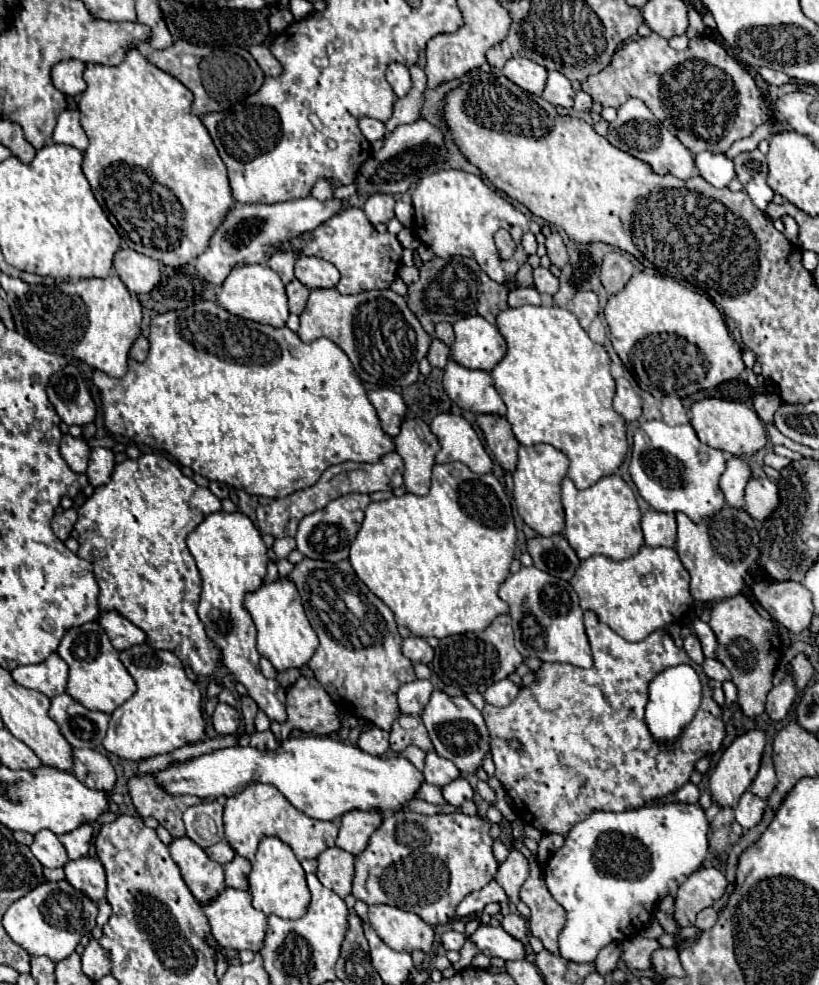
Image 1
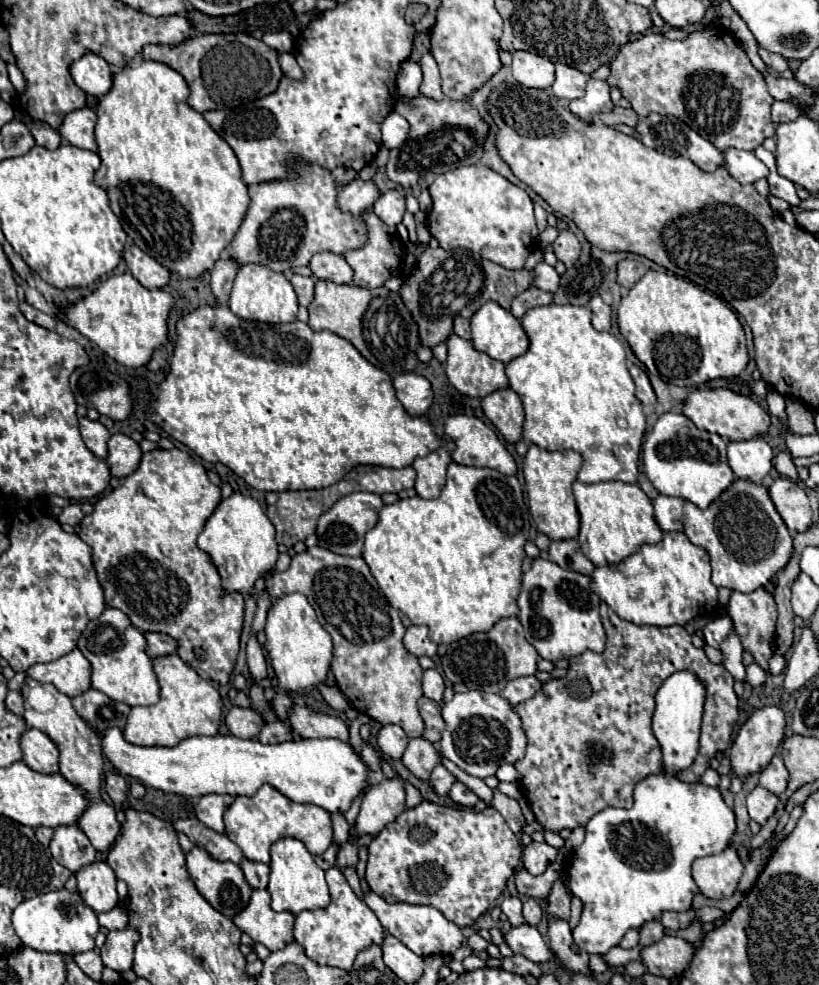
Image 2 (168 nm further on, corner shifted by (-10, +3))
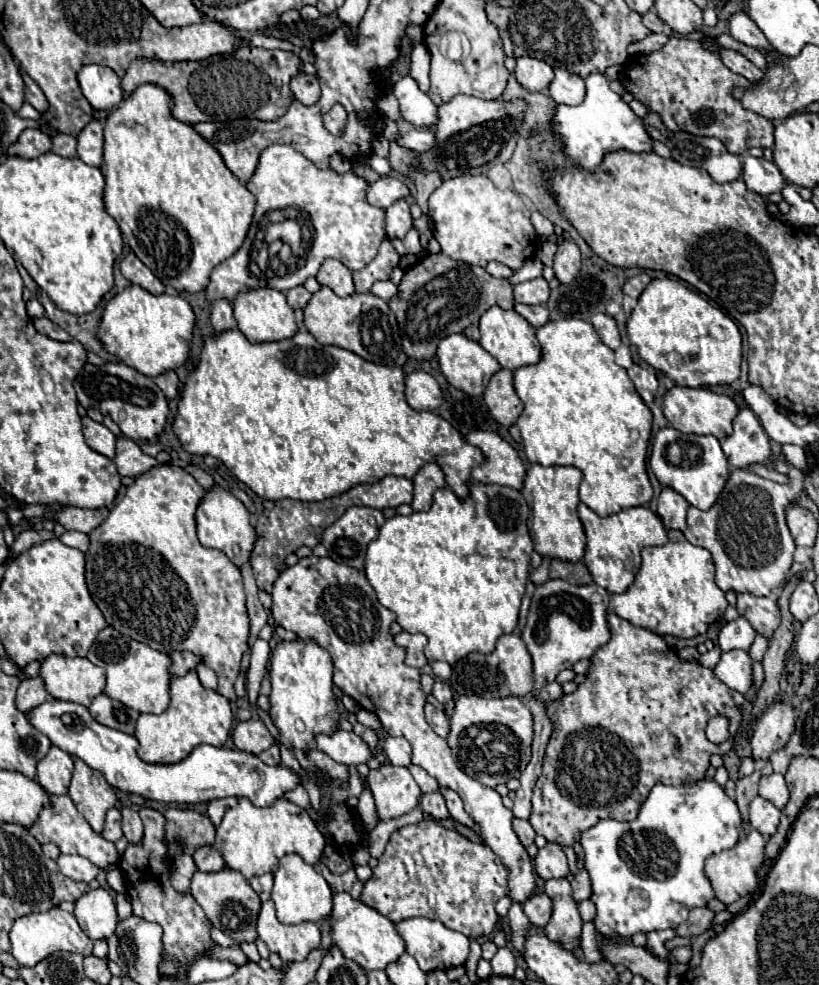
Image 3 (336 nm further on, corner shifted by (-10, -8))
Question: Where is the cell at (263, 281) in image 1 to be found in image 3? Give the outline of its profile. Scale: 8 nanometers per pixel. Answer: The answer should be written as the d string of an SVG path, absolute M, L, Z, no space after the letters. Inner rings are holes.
M250 289L238 293L238 297L232 301L234 307L234 317L238 323L238 329L246 335L248 341L252 343L262 343L262 341L280 341L292 337L298 327L296 327L296 317L292 307L286 303L286 295L276 289Z

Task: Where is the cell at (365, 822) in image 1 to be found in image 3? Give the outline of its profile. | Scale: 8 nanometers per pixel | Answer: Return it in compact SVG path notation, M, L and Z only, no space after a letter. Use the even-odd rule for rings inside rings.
M380 765L380 769L370 771L368 775L368 783L376 801L376 813L378 813L378 821L390 821L396 817L402 817L404 813L412 811L418 801L420 801L420 787L416 785L416 781L412 779L410 771L406 767L396 767L396 765Z

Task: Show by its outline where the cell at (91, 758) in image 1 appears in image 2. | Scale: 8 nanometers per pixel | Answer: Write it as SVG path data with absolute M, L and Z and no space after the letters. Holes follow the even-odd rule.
M108 774L106 780L104 780L104 790L106 794L112 798L114 806L116 808L122 808L124 802L126 802L126 794L128 794L128 782L124 776L120 774Z

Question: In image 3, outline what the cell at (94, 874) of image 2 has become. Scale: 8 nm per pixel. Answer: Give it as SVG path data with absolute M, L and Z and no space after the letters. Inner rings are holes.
M104 887L90 889L76 901L74 917L90 939L108 939L118 925L116 901Z

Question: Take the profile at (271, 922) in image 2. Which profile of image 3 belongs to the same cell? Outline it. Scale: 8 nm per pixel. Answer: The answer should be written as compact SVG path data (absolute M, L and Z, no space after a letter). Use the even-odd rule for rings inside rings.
M262 903L258 923L258 939L262 939L270 953L278 953L282 961L304 961L306 955L320 945L320 931L316 923L284 925L276 919L274 903Z

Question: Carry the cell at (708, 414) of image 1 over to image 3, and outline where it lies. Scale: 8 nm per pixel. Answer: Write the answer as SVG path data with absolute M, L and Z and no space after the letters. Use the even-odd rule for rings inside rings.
M674 387L664 397L664 415L670 425L682 433L696 433L696 435L714 435L716 439L724 439L732 435L732 423L738 415L738 405L728 395L716 395L710 389L698 387Z

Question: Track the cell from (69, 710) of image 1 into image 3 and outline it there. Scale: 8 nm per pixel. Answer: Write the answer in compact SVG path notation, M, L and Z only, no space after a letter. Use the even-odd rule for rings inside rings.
M104 693L98 695L96 699L92 699L92 705L88 707L88 711L90 711L90 715L92 715L100 725L118 729L118 731L128 733L128 735L134 733L134 725L136 725L138 713L136 713L134 709L124 707L124 705L118 703L118 701L112 701L112 699L106 697Z

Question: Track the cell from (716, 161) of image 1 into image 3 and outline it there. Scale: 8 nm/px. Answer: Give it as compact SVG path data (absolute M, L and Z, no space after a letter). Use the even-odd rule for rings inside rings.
M752 155L742 157L742 181L746 183L748 191L758 193L758 195L770 195L782 189L784 179L778 167L770 161L756 159Z

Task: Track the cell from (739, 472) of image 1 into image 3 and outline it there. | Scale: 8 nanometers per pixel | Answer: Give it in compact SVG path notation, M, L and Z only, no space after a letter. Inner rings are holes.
M750 407L740 409L734 421L734 433L722 441L722 451L736 469L748 469L754 463L770 463L770 439Z

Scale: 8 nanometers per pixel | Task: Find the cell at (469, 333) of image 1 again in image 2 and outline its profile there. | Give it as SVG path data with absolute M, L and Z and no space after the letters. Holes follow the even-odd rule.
M492 300L472 316L472 342L504 364L522 356L530 344L520 320Z

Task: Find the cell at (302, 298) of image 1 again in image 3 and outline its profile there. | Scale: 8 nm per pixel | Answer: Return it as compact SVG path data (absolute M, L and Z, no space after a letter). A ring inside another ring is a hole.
M294 287L294 289L286 291L286 297L288 297L288 305L292 309L304 309L308 305L308 301L310 301L312 295L304 287Z

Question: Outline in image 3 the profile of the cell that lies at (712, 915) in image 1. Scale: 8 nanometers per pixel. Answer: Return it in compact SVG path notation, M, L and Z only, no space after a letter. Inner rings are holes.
M698 907L690 911L688 921L684 921L680 927L676 927L676 935L680 937L698 937L700 933L704 933L706 929L710 929L714 921L714 913L708 907Z

